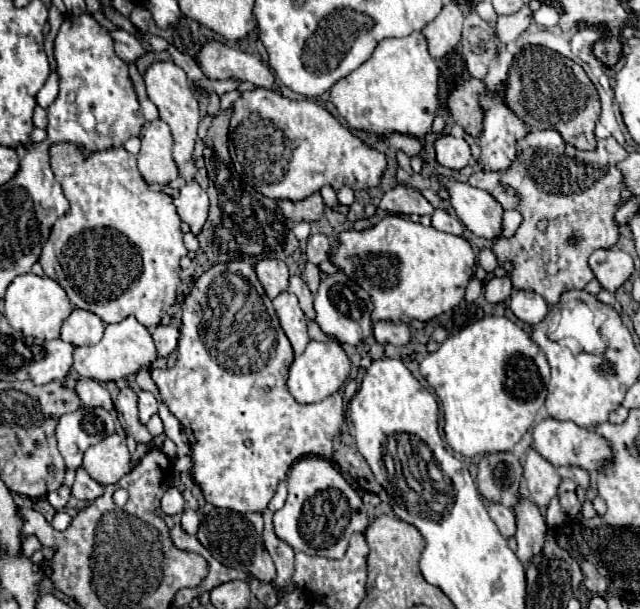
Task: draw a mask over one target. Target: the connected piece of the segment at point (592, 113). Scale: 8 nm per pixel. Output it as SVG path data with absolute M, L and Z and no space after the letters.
M537 45L523 47L519 55L519 67L509 69L505 105L533 129L555 129L575 149L595 149L593 129L601 113L599 95L581 65Z

